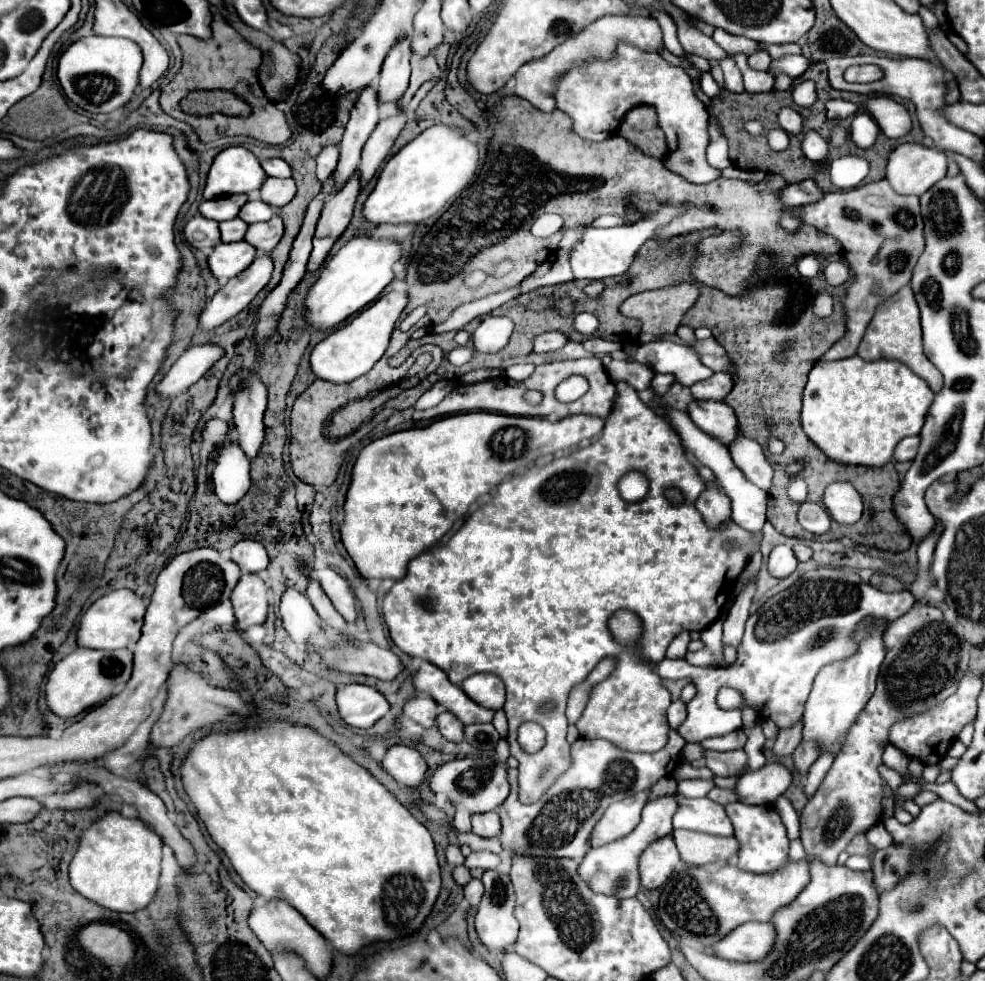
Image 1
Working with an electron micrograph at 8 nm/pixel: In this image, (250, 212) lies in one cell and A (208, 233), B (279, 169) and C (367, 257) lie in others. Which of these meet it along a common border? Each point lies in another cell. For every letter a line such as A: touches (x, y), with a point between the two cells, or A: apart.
A: apart
B: apart
C: apart

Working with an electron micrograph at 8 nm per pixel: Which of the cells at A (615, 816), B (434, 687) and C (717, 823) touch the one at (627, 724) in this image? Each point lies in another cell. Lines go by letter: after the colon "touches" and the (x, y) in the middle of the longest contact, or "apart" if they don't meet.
A: apart
B: touches (442, 670)
C: apart

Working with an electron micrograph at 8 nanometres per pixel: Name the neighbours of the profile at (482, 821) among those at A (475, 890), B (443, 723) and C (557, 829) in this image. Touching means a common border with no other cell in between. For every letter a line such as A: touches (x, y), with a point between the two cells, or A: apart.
A: apart
B: apart
C: touches (500, 823)

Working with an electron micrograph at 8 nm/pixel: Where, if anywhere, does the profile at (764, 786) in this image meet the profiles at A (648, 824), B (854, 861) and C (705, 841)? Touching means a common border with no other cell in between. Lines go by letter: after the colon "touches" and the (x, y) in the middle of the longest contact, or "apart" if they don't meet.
A: apart
B: apart
C: apart

